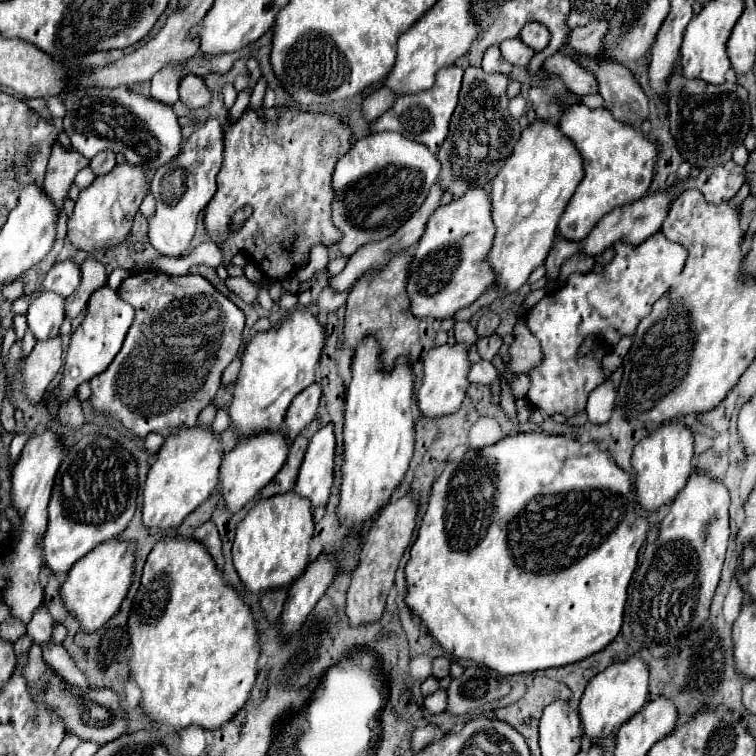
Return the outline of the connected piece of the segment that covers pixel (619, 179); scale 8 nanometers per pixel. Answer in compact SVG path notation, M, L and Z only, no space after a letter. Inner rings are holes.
M582 103L566 107L560 115L558 127L576 145L584 161L584 179L560 217L558 233L568 241L582 241L608 211L646 195L656 169L658 145L644 137L640 129L616 121L608 109L590 109Z

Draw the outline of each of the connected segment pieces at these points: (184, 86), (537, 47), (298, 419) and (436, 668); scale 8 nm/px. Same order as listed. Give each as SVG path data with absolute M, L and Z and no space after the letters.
M188 75L180 81L180 101L190 109L200 109L212 101L212 91L202 77Z
M532 21L532 23L526 23L524 29L520 31L520 39L522 43L526 43L530 49L534 51L542 51L548 41L550 41L550 31L546 31L546 27L538 21Z
M318 383L308 385L302 393L298 393L294 397L294 401L288 407L286 419L284 419L284 435L288 441L294 441L294 437L310 425L310 421L316 415L318 409L318 401L320 401L322 389Z
M436 657L436 659L432 661L432 675L434 675L436 679L442 679L442 677L450 675L450 659L446 659L446 657Z

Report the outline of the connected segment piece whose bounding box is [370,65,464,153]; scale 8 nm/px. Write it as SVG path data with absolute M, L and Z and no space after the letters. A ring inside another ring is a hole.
M450 65L450 67L440 69L432 89L398 97L396 103L392 105L392 109L388 109L384 115L380 115L370 125L370 131L372 133L378 133L378 131L396 131L396 133L400 133L400 135L404 135L408 139L424 143L432 153L436 153L440 149L440 145L444 143L446 135L448 135L448 123L450 123L450 117L452 117L454 107L458 103L462 73L464 73L464 69L458 67L458 65Z

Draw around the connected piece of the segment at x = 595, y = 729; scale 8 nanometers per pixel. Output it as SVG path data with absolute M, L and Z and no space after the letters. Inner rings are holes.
M630 657L624 663L614 663L598 673L588 685L580 699L580 721L582 731L590 739L602 739L618 731L634 713L638 713L648 701L648 667L640 657Z

